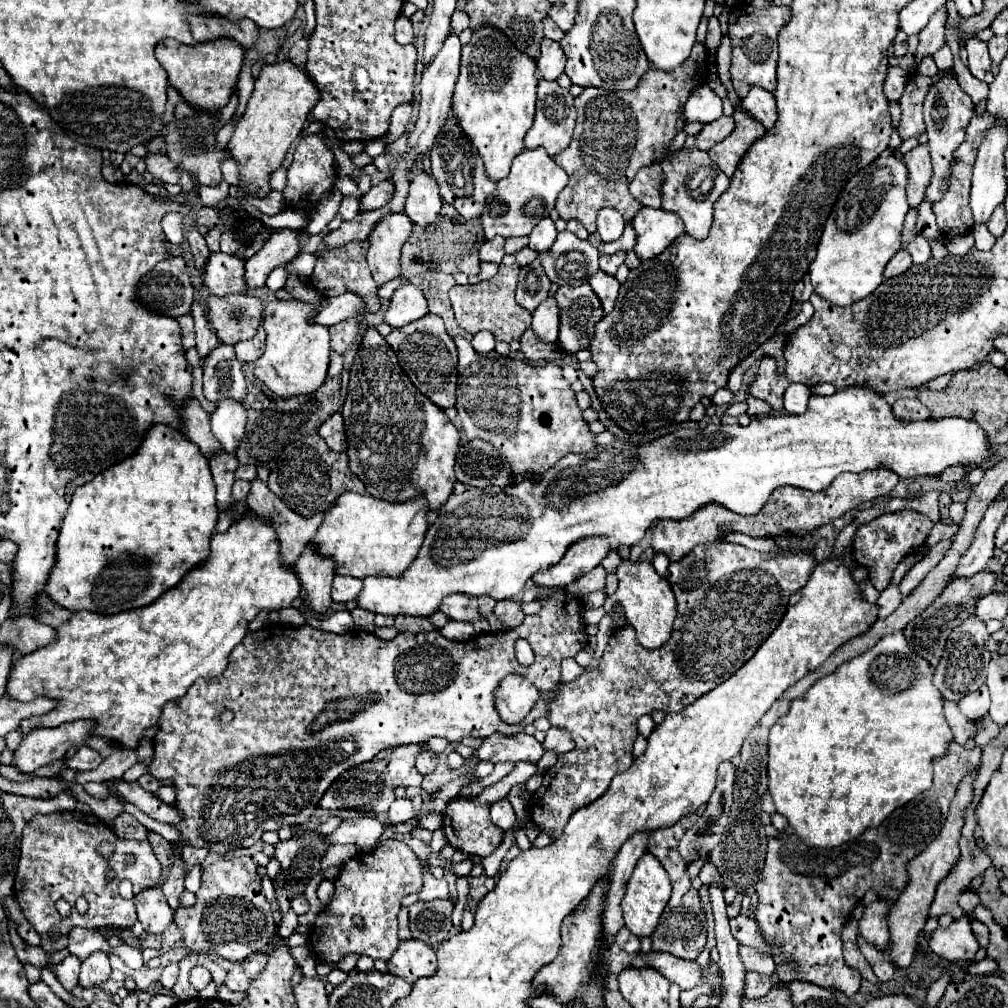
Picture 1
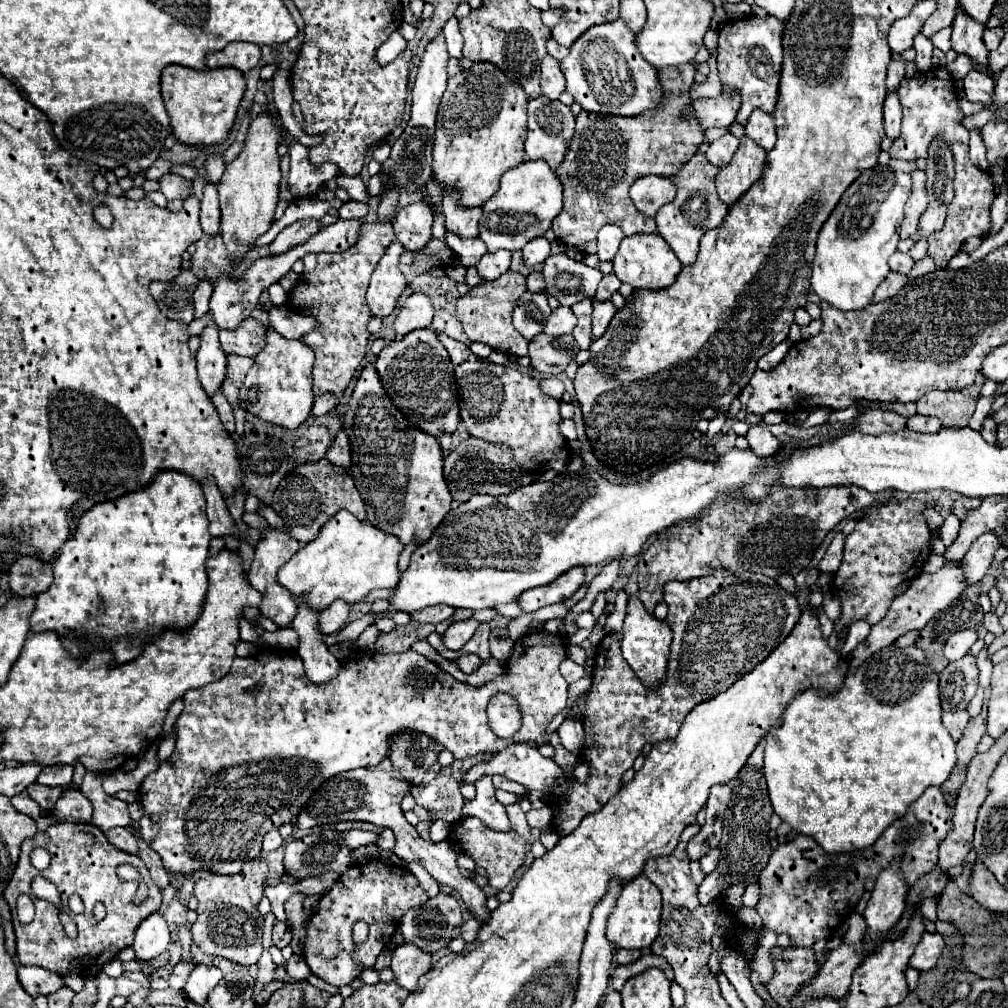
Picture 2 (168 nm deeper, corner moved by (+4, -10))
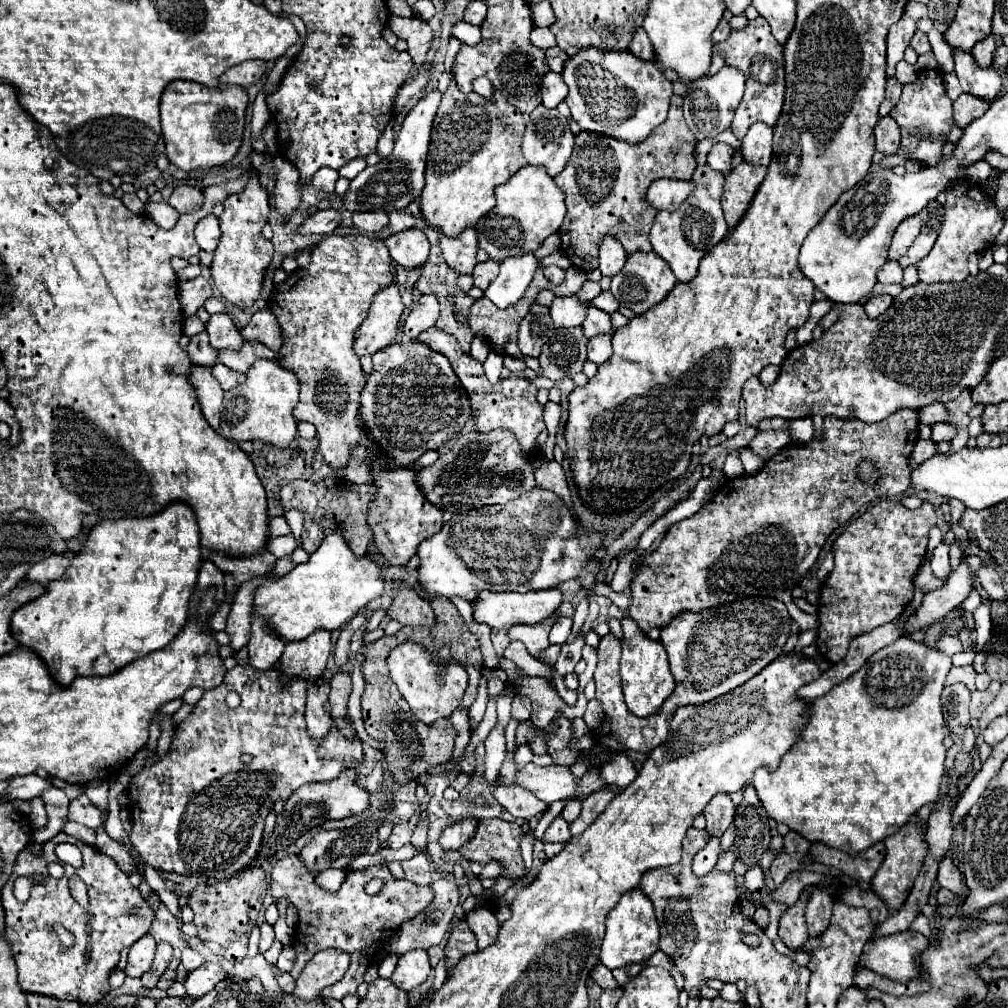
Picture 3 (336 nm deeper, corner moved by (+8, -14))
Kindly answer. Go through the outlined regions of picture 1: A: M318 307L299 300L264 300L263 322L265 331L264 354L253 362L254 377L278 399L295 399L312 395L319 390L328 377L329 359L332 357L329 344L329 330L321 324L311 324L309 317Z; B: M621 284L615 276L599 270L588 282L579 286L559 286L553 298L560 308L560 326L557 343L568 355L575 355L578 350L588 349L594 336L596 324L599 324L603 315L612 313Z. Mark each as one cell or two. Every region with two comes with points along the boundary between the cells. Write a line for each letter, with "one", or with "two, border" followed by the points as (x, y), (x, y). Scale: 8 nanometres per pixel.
A: one
B: two, border (588, 282), (600, 302), (603, 314)

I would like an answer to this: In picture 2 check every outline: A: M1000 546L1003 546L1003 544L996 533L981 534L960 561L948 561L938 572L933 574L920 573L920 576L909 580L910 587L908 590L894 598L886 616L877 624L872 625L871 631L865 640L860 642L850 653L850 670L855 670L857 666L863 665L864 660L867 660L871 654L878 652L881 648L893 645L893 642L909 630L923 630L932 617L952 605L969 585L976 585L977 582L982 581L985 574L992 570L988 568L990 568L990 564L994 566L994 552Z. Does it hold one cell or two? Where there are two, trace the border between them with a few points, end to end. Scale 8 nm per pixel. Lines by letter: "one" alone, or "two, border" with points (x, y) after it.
A: two, border (958, 562), (963, 566), (964, 579), (968, 585)

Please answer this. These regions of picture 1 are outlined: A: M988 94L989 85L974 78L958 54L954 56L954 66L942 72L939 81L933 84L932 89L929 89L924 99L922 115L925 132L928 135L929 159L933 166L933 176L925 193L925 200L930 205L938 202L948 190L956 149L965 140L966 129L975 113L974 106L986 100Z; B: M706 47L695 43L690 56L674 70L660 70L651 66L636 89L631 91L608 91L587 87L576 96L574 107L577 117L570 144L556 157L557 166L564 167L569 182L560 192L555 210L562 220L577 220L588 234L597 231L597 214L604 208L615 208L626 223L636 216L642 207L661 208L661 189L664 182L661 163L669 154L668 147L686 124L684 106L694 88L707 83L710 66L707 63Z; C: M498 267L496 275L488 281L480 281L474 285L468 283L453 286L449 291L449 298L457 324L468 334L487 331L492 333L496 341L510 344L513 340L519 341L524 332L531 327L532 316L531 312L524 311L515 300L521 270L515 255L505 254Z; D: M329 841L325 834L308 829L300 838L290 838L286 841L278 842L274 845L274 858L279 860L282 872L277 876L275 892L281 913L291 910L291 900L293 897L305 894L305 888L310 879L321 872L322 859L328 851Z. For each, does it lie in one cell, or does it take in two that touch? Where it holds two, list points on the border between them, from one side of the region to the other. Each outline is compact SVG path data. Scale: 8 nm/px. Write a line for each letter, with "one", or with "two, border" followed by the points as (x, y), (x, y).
A: two, border (952, 69), (959, 87), (971, 99), (974, 105)
B: two, border (660, 163), (653, 161), (649, 165), (645, 165), (628, 184), (629, 193), (642, 206)
C: one
D: one

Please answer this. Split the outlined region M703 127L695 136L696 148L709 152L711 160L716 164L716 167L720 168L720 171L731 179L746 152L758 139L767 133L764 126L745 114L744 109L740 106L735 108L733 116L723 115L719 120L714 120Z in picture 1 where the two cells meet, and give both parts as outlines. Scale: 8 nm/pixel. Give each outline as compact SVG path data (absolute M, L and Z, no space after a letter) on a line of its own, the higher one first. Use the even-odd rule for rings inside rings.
M740 106L734 110L733 120L735 128L732 135L709 150L712 162L731 179L746 152L767 133L764 126L745 114Z
M725 116L703 126L704 128L695 136L696 148L709 152L719 142L732 135L735 128L733 116Z

